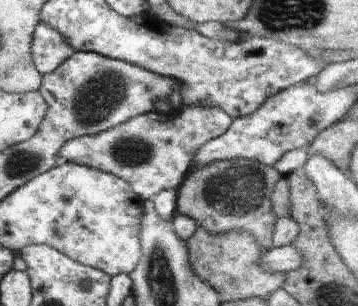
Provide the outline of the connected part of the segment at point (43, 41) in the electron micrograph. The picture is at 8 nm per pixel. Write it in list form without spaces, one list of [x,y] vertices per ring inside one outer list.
[[[39,22],[31,42],[31,53],[40,74],[52,72],[74,54],[74,48],[66,42],[66,38],[48,24]]]

